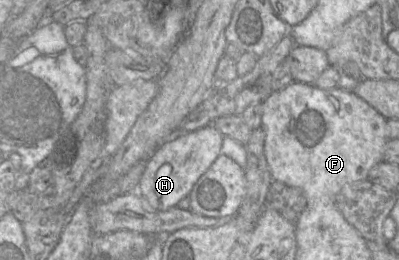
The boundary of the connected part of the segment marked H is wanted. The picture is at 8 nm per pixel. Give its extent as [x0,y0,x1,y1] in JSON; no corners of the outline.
[139,125,223,211]

